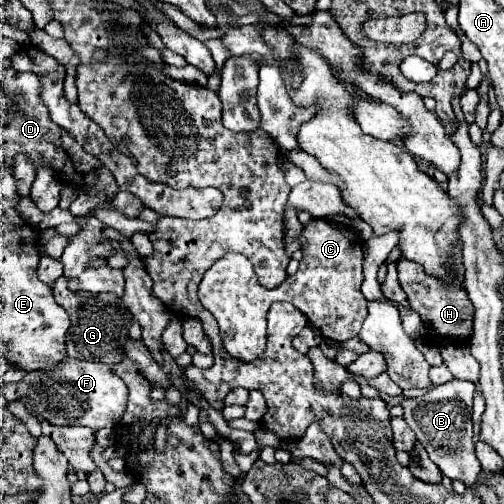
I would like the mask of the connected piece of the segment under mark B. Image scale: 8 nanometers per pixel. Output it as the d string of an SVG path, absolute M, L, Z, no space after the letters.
M451 380L449 384L437 386L427 392L427 396L405 398L403 400L403 418L409 428L417 434L417 440L427 450L429 458L443 470L443 476L451 480L465 482L467 488L473 488L477 476L481 472L481 464L475 456L475 442L471 430L471 408L473 408L473 392L475 384L467 380Z

